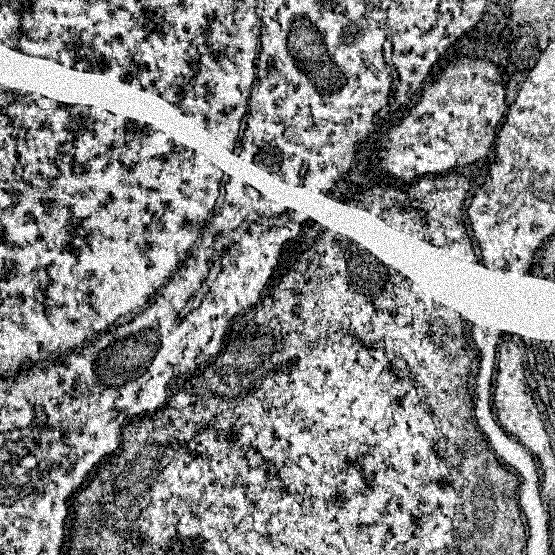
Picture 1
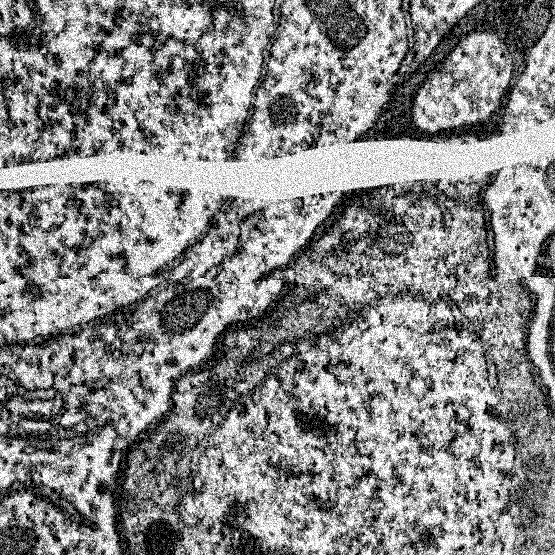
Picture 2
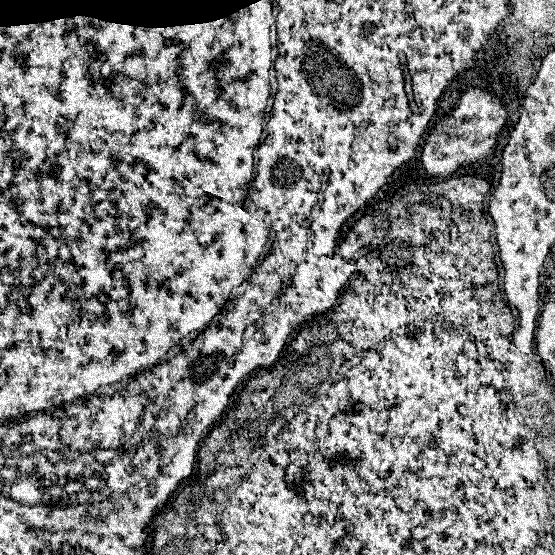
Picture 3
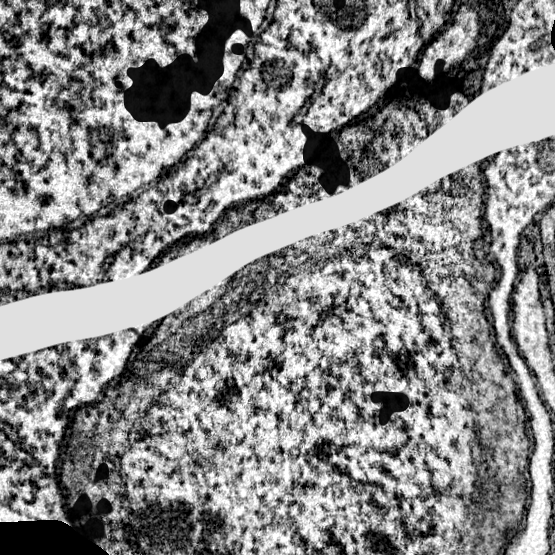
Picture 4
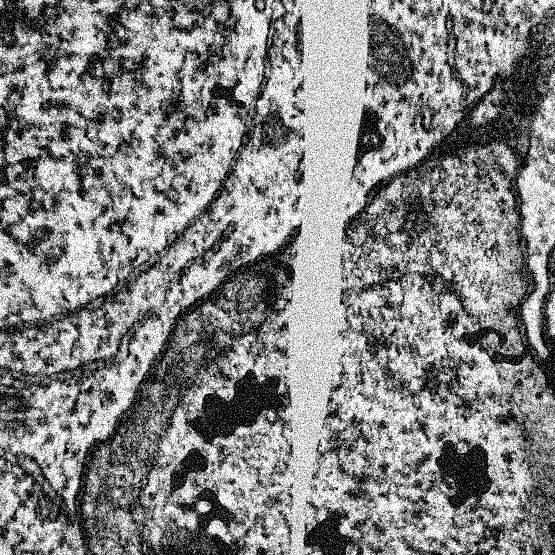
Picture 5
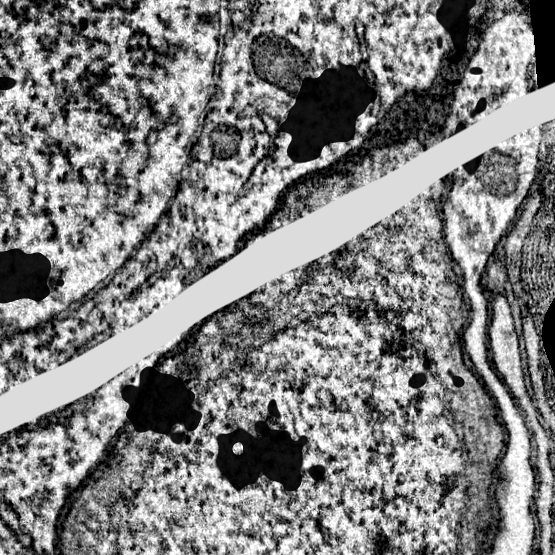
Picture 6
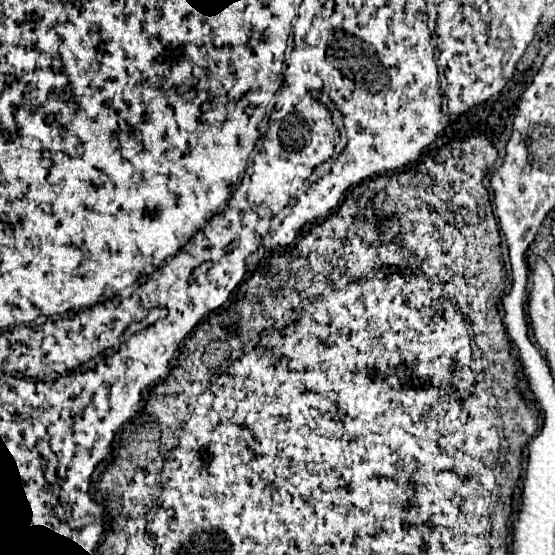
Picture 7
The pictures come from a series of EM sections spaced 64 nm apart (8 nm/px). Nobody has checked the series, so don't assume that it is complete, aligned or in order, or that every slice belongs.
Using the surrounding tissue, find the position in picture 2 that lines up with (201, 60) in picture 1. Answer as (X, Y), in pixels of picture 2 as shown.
(218, 15)

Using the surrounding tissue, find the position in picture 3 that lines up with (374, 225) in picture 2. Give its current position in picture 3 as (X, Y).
(379, 240)

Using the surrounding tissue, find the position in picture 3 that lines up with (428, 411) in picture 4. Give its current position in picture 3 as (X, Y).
(502, 472)

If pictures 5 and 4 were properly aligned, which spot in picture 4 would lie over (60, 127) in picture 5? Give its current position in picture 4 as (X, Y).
(54, 56)

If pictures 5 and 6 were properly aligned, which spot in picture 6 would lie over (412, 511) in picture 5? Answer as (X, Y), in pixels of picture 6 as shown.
(367, 547)

